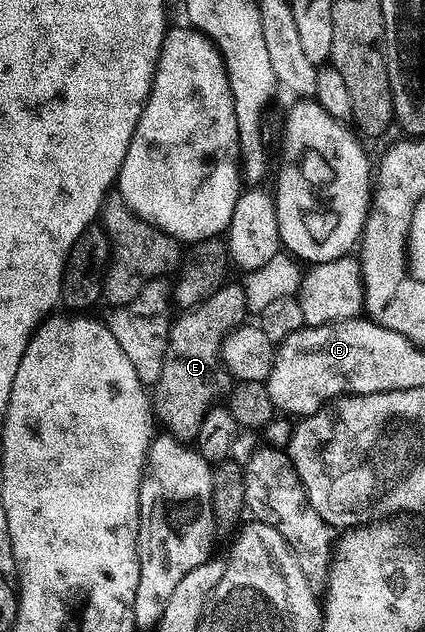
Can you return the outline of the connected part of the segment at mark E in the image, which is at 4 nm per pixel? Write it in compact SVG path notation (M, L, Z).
M226 282L200 303L194 303L181 317L174 319L169 328L168 354L161 380L151 392L151 407L158 421L170 424L172 431L181 438L196 437L209 409L218 403L217 396L224 397L231 388L231 375L221 357L221 348L230 335L246 323L245 314L250 311L245 289L240 283Z

